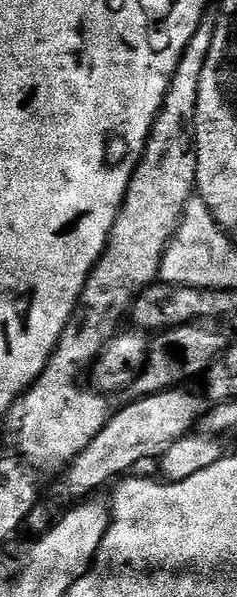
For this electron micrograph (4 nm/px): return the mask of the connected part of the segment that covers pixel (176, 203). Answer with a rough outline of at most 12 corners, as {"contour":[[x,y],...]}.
{"contour":[[194,31],[48,366],[18,402],[18,453],[63,470],[108,422],[85,384],[159,278],[194,196]]}

